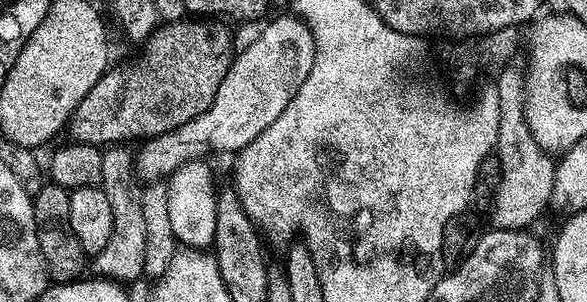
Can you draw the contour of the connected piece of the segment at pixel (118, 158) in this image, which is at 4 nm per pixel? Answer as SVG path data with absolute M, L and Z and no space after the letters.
M113 144L101 156L101 184L100 188L111 203L111 236L103 252L92 255L91 270L94 275L108 278L122 284L130 284L137 277L145 274L145 253L147 252L147 223L143 217L143 182L139 177L139 169L134 151L128 150L128 145Z

